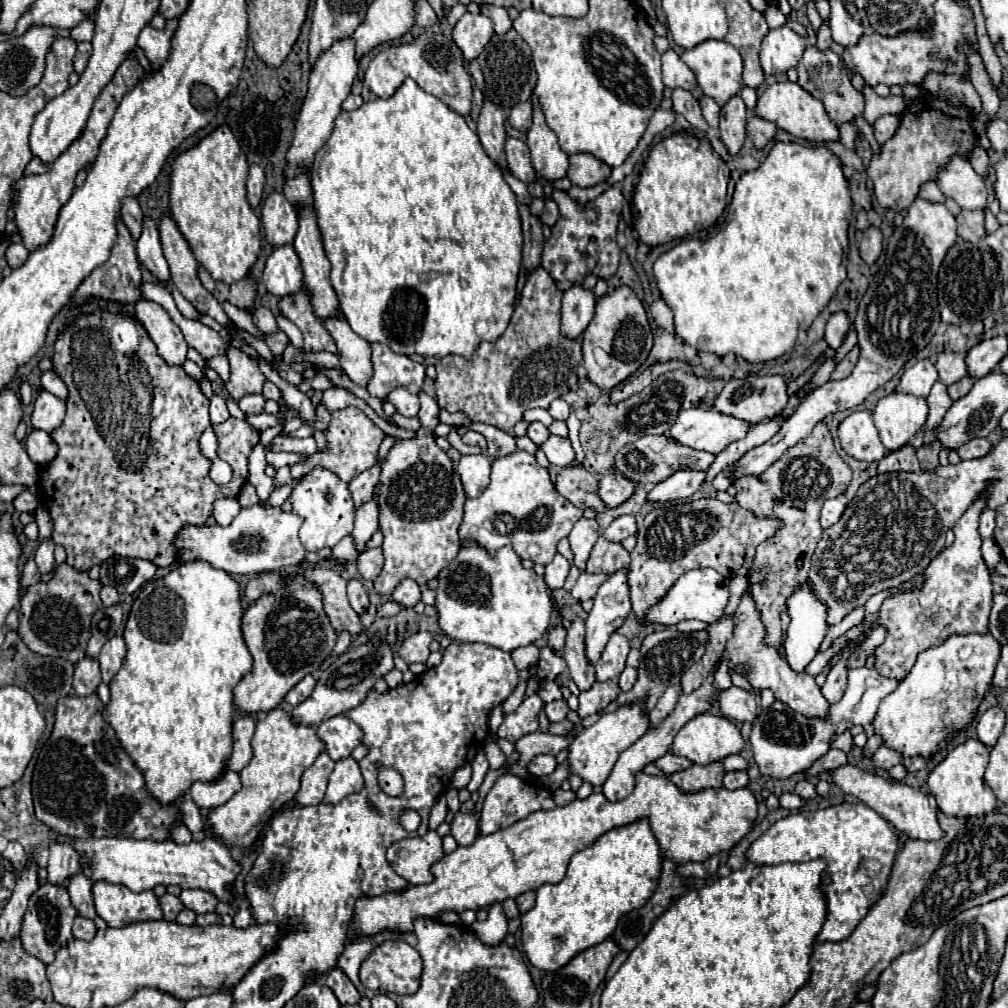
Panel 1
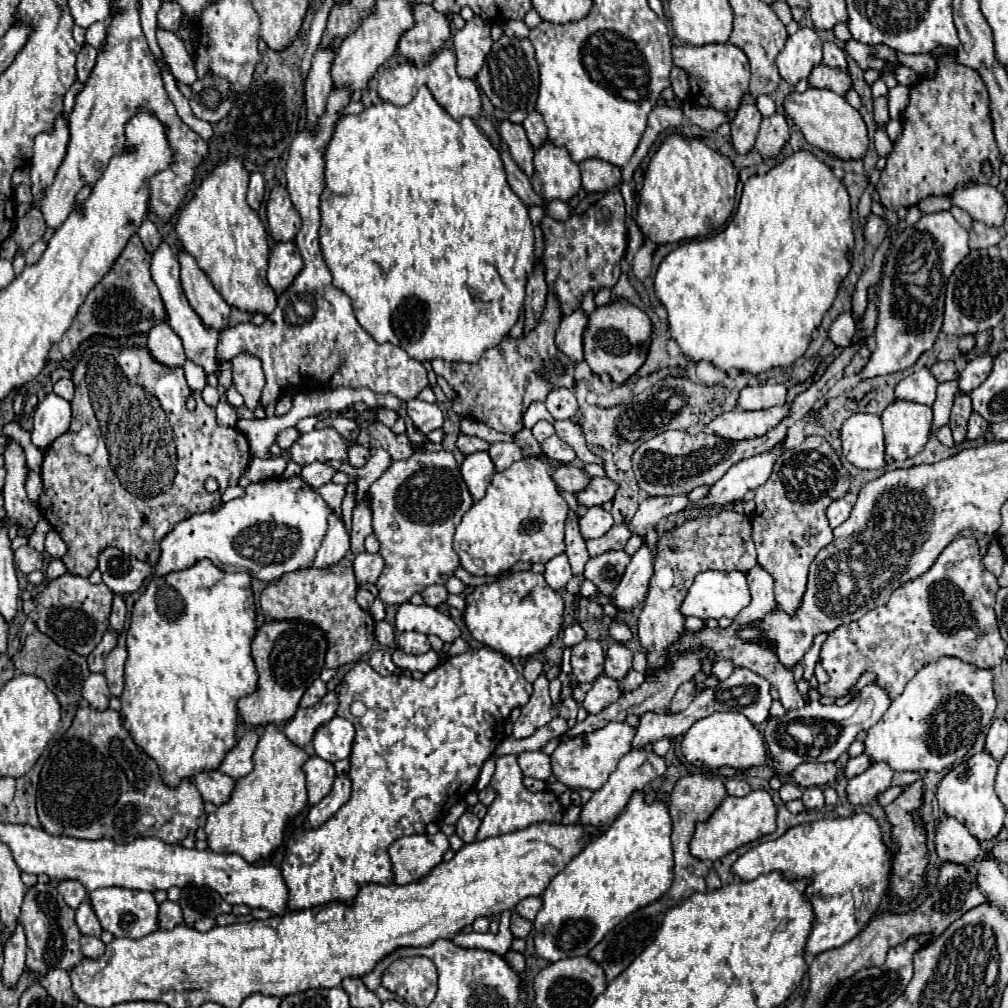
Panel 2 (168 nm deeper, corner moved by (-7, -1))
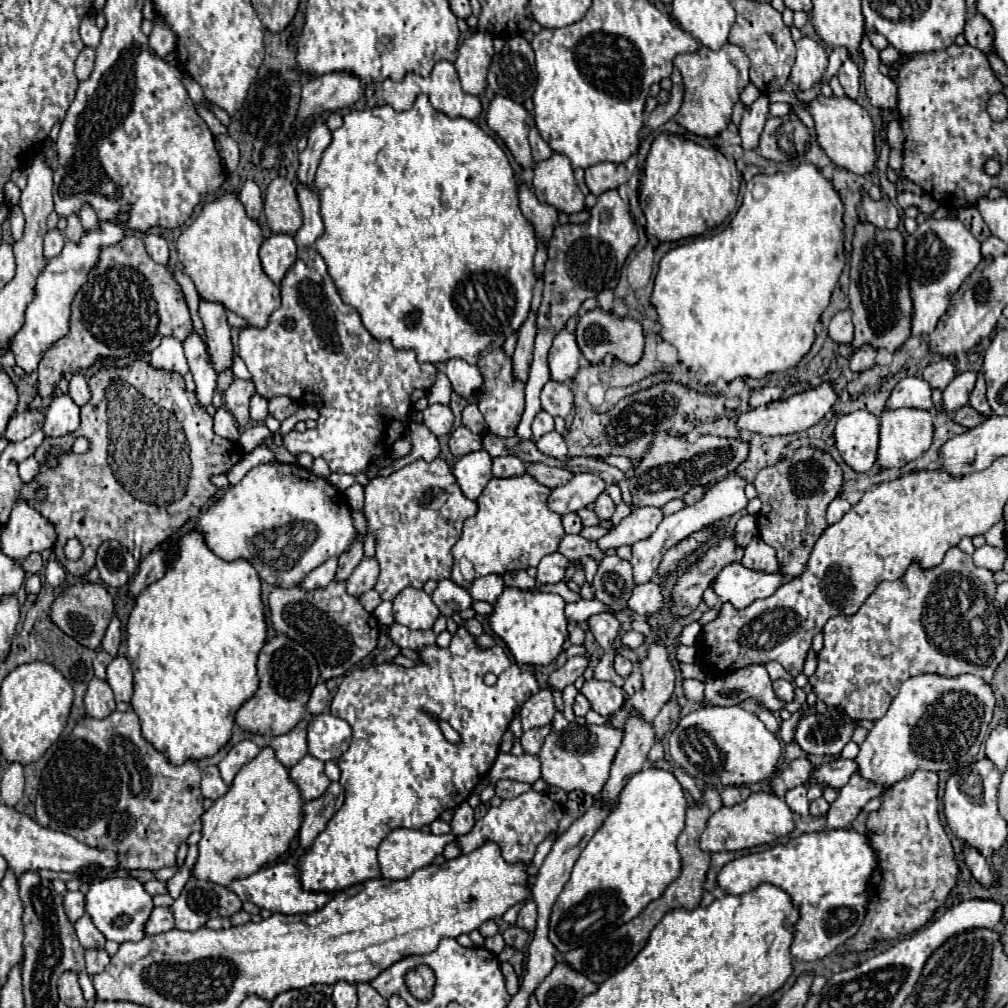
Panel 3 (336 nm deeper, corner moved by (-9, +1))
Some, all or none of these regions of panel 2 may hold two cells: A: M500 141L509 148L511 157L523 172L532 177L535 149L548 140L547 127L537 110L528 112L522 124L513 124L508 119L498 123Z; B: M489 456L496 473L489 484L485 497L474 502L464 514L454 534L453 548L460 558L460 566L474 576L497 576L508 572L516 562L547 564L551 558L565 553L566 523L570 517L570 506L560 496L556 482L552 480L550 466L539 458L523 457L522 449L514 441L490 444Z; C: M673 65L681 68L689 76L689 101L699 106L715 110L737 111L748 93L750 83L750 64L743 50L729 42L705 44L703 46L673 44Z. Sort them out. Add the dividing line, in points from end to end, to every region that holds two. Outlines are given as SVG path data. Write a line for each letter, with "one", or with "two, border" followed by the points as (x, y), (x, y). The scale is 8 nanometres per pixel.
A: two, border (522, 124), (526, 138), (534, 149)
B: two, border (523, 457), (516, 459), (508, 467), (496, 471)
C: one

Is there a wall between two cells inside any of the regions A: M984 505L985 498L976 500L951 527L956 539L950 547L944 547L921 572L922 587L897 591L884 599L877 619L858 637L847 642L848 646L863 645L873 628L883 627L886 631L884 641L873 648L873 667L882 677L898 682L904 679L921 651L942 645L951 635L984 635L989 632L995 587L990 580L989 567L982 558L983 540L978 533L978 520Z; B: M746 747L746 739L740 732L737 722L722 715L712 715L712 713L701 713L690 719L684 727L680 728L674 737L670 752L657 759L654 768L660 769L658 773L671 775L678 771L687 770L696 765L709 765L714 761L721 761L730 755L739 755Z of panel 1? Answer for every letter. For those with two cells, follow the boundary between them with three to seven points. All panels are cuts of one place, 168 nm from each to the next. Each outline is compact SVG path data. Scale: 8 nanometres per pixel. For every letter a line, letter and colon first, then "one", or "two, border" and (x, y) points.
A: one
B: two, border (670, 751), (680, 756), (686, 756), (693, 763)

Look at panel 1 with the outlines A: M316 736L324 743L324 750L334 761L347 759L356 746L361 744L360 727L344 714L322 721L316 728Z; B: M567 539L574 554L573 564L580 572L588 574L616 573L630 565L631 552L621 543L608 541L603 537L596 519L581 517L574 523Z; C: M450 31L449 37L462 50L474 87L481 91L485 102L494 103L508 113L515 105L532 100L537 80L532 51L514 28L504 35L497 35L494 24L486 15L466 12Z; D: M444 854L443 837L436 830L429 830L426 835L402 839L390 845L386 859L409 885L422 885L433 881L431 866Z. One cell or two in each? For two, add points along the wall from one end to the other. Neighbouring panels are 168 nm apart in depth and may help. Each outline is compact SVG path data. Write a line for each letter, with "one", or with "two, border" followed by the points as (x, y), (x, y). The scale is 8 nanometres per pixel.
A: one
B: two, border (602, 535), (593, 543), (585, 560), (585, 569)
C: two, border (494, 33), (479, 54), (466, 63)
D: one

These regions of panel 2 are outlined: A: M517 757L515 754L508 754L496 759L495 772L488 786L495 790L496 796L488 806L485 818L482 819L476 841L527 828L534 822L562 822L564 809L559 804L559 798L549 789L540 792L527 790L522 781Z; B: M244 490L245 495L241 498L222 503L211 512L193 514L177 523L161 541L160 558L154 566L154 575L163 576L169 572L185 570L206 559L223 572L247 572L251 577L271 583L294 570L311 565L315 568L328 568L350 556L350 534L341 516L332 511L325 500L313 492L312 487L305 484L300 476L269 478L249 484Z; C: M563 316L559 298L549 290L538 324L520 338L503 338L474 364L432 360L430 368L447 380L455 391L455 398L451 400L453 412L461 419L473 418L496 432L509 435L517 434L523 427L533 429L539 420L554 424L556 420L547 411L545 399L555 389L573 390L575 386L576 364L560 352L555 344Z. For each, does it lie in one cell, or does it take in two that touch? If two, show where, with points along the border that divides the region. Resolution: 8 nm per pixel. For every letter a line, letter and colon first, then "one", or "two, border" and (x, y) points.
A: one
B: two, border (331, 510), (327, 516), (326, 531), (315, 552), (313, 564)
C: two, border (544, 402), (536, 400), (526, 408), (522, 414), (524, 426)

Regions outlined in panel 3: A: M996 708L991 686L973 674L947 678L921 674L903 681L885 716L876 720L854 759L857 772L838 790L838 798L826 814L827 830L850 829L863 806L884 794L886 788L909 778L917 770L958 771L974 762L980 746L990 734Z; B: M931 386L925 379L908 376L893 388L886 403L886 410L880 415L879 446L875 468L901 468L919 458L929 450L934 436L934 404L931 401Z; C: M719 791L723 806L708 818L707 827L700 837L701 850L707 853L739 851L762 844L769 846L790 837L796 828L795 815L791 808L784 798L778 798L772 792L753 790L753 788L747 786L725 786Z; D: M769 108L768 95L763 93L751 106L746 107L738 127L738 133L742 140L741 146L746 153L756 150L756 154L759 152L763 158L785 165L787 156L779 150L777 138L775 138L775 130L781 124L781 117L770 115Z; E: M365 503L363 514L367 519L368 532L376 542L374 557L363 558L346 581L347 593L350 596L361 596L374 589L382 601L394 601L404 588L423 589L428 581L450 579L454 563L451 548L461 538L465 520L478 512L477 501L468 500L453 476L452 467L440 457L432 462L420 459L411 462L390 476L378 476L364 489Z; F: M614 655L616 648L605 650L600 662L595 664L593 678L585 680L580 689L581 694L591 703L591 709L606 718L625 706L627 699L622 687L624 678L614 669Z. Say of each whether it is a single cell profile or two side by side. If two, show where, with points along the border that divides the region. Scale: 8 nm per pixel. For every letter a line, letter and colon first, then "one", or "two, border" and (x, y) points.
A: two, border (855, 773), (870, 781), (885, 788)
B: two, border (886, 409), (915, 407), (932, 411)
C: two, border (753, 790), (743, 801), (730, 806), (723, 806)
D: two, border (770, 115), (764, 123), (756, 150)
E: two, border (374, 556), (379, 568), (374, 588)
F: two, border (593, 678), (611, 681), (621, 687)

